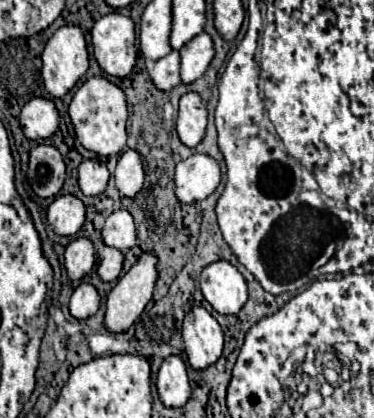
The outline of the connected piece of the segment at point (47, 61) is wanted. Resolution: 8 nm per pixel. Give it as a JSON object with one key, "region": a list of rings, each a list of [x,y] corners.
{"region":[[[63,25],[43,49],[43,83],[53,97],[63,97],[89,69],[87,41],[79,25]]]}

